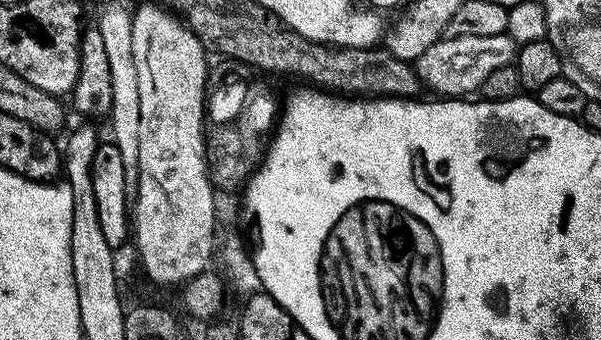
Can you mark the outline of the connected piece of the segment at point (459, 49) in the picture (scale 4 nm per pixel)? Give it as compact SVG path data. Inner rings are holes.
M509 34L496 36L456 36L441 38L432 48L427 48L412 65L418 73L418 81L423 87L435 90L435 95L445 96L450 100L458 100L481 91L484 79L496 68L511 65L516 58L516 43Z

